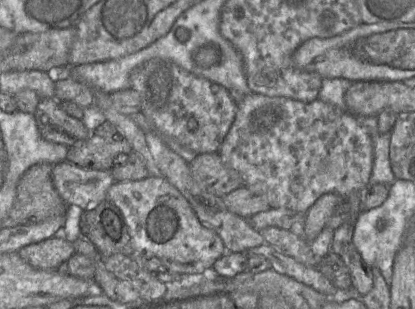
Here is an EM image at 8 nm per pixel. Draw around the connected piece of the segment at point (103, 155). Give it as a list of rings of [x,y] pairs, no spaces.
[[[104,120],[85,140],[68,148],[66,160],[84,169],[110,171],[119,154],[129,155],[131,152],[126,138],[114,125]]]

